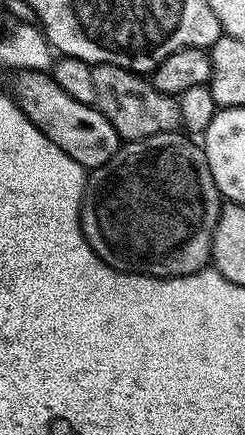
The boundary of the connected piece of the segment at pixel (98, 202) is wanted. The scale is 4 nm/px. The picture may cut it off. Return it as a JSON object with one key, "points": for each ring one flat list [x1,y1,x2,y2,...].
{"points":[[183,131,159,132,141,140,127,141,101,168,91,169,84,185,84,205,80,207,80,224,84,227,84,236,90,246,108,265,118,272,138,272,142,276,189,276,195,272,205,271,212,259,212,243,214,232,218,226,218,218,222,207,222,197,214,182,214,174,210,174,210,166,204,157,203,147,196,144]]}

